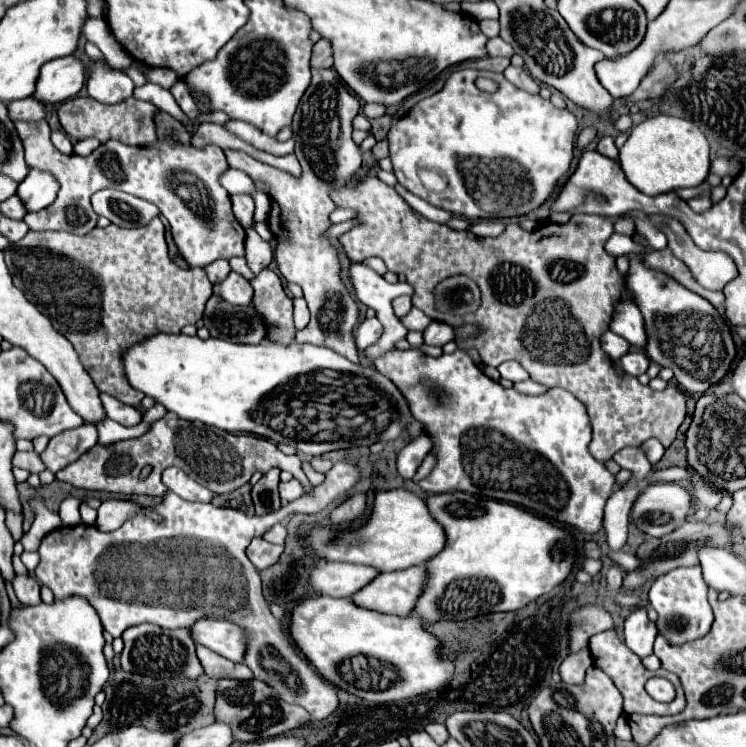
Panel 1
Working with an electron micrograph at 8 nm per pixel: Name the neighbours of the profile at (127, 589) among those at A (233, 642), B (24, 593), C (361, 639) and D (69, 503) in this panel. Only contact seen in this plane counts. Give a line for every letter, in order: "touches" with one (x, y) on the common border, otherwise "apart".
A: touches (230, 621)
B: touches (36, 579)
C: touches (310, 662)
D: touches (71, 525)

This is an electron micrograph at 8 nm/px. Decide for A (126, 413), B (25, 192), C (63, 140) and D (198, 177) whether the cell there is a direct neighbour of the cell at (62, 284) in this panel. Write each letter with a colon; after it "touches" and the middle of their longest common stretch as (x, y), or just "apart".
A: touches (118, 399)
B: apart
C: apart
D: touches (64, 231)

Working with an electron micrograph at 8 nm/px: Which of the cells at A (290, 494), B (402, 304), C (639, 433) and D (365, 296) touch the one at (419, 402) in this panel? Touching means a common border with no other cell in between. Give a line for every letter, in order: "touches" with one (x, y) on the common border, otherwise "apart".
A: apart
B: apart
C: touches (588, 417)
D: touches (381, 353)

